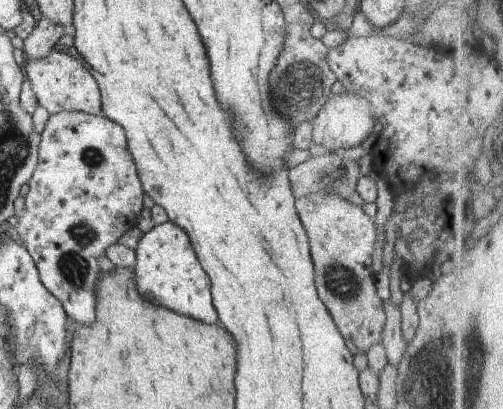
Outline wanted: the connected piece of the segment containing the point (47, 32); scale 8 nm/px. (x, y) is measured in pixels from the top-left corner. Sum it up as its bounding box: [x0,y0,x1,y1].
[23,17,63,60]

